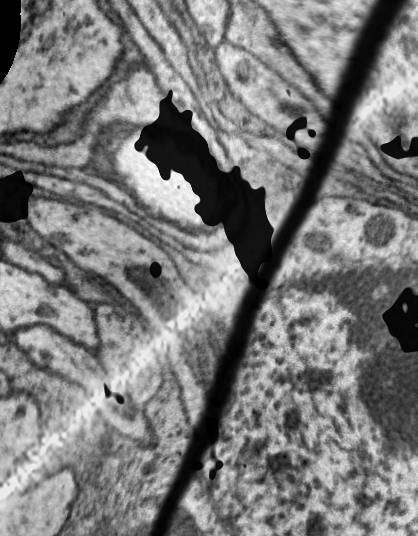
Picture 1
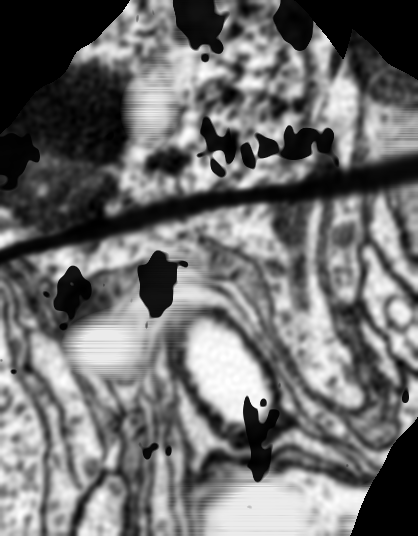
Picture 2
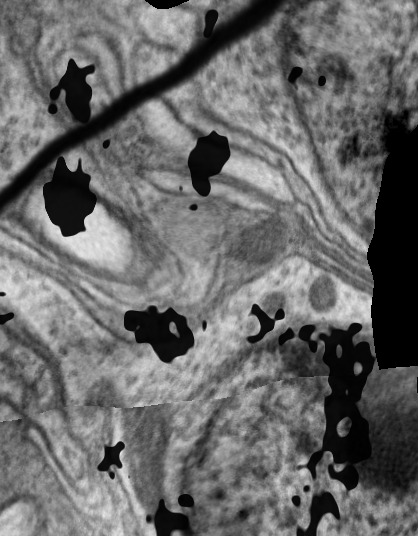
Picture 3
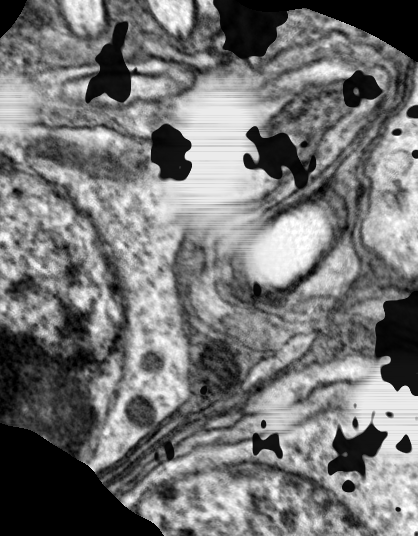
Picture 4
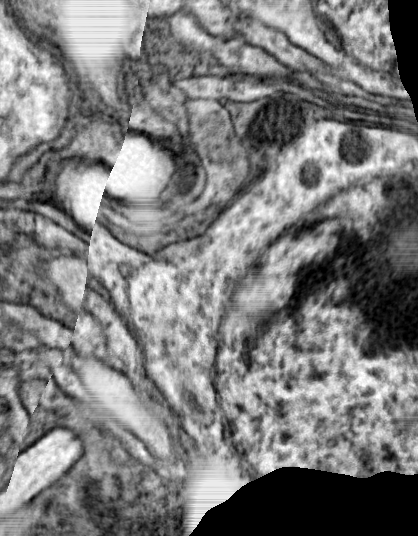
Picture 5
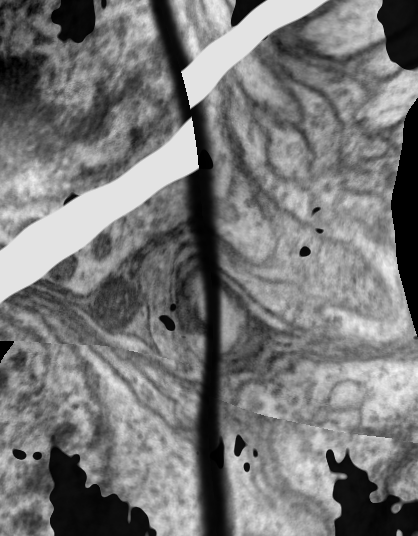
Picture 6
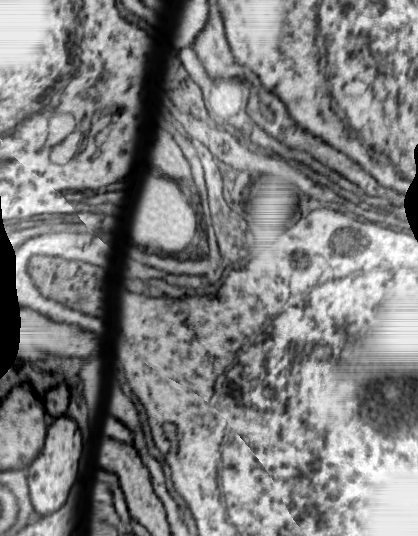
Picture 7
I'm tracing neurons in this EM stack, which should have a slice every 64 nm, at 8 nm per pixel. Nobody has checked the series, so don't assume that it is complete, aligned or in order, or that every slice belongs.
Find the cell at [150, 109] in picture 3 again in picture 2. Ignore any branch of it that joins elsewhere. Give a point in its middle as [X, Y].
[48, 358]

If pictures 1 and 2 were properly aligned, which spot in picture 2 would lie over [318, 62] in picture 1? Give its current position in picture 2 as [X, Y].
[43, 469]

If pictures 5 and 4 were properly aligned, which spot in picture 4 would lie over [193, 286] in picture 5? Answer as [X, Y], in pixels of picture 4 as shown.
[136, 227]

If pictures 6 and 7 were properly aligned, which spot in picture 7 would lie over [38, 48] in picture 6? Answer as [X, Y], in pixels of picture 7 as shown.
[364, 445]

